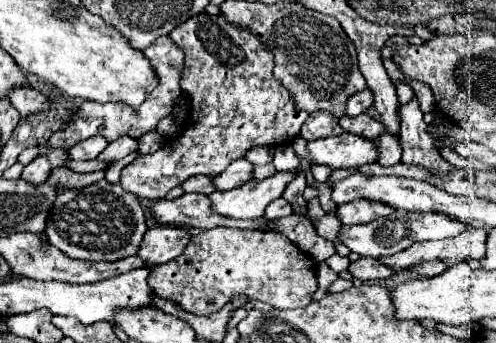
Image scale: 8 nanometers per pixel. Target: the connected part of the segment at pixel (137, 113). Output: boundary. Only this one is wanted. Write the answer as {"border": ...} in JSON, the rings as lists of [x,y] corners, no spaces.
{"border":[[[160,37],[150,47],[144,49],[144,55],[150,59],[150,63],[152,63],[152,67],[154,67],[154,71],[156,71],[156,75],[160,79],[160,85],[156,87],[156,91],[140,107],[124,107],[120,103],[92,103],[92,101],[86,101],[86,103],[82,103],[82,107],[74,115],[72,123],[68,127],[64,127],[64,131],[58,131],[48,141],[48,147],[68,149],[68,147],[92,137],[92,135],[102,135],[108,141],[116,141],[118,137],[124,137],[124,135],[130,135],[130,137],[138,139],[146,131],[156,129],[160,119],[172,115],[174,103],[182,93],[182,89],[180,89],[180,73],[182,73],[182,67],[184,67],[184,53],[170,37]]]}

